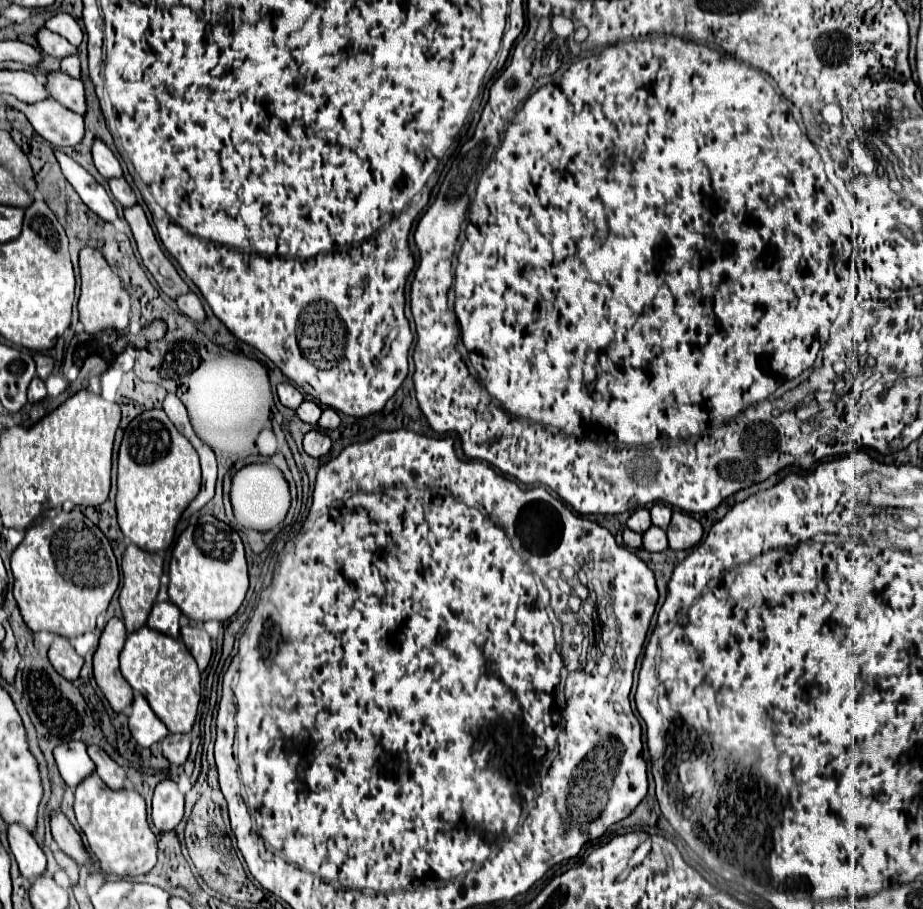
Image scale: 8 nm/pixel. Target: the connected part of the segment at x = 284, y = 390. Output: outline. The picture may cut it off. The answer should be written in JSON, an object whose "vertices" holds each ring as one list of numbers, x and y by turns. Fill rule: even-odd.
{"vertices":[[279,383,277,385,277,397,289,409,297,409,303,403,301,391,295,385,291,385,291,383]]}

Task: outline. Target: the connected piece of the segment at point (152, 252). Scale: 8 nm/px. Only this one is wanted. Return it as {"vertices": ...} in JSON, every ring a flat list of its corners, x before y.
{"vertices":[[141,205,125,207,123,215,125,215,125,221,129,223,129,227,133,231,133,237,137,241,137,249,141,253,143,265,155,277,155,281,159,283,163,293,167,293,171,299,175,299,181,293,187,293,189,287,179,277,179,273,173,267,173,263,161,251,161,247,159,247,159,243,155,239,155,233,153,233,153,229,151,229]]}

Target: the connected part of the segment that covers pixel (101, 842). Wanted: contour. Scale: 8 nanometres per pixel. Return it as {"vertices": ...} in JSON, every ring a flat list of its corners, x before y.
{"vertices":[[91,773,75,789,75,815,83,829,91,853,103,869,119,877,137,877,149,873,157,863,157,839,149,829,145,799,135,789,107,789,103,781]]}

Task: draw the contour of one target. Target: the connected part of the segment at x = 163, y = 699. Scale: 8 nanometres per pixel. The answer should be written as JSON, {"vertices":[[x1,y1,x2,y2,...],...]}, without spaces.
{"vertices":[[147,625,129,633,121,651,121,675,129,685,139,691,155,711,155,715,167,725,171,733,189,733,199,705,199,681,201,673,191,657,189,649,165,633,153,631]]}

